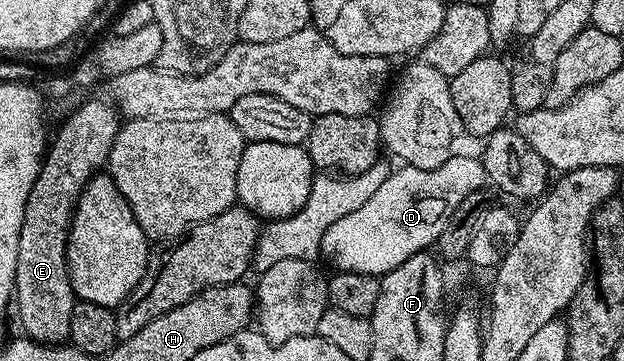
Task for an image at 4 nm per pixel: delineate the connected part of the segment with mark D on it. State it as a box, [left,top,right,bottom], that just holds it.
[320,152,486,278]

